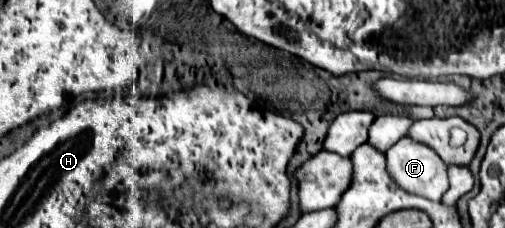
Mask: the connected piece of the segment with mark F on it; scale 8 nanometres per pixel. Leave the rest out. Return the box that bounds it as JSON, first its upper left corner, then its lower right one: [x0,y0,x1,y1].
[384,138,448,202]

